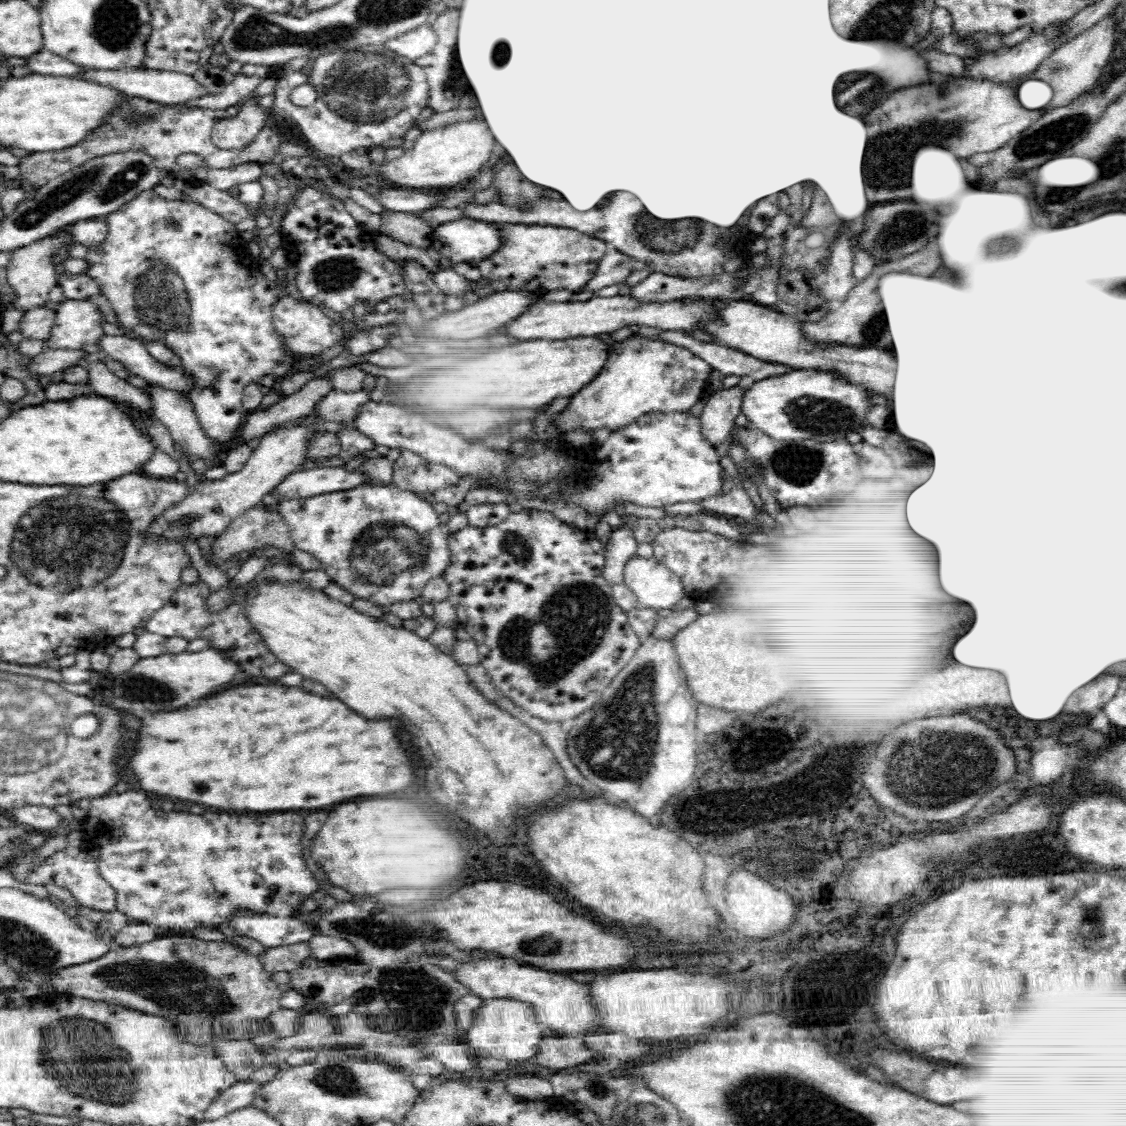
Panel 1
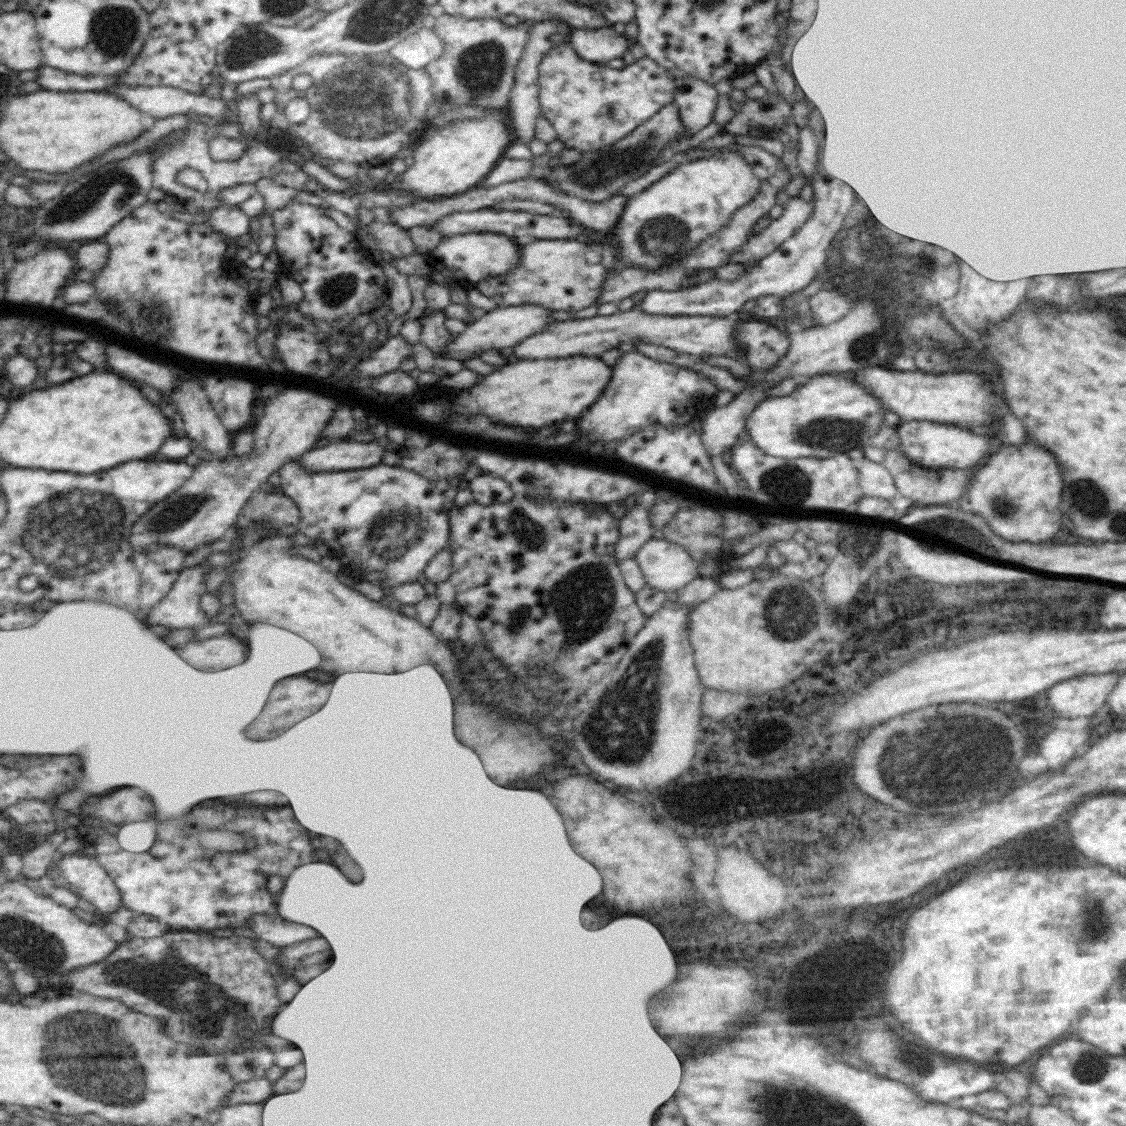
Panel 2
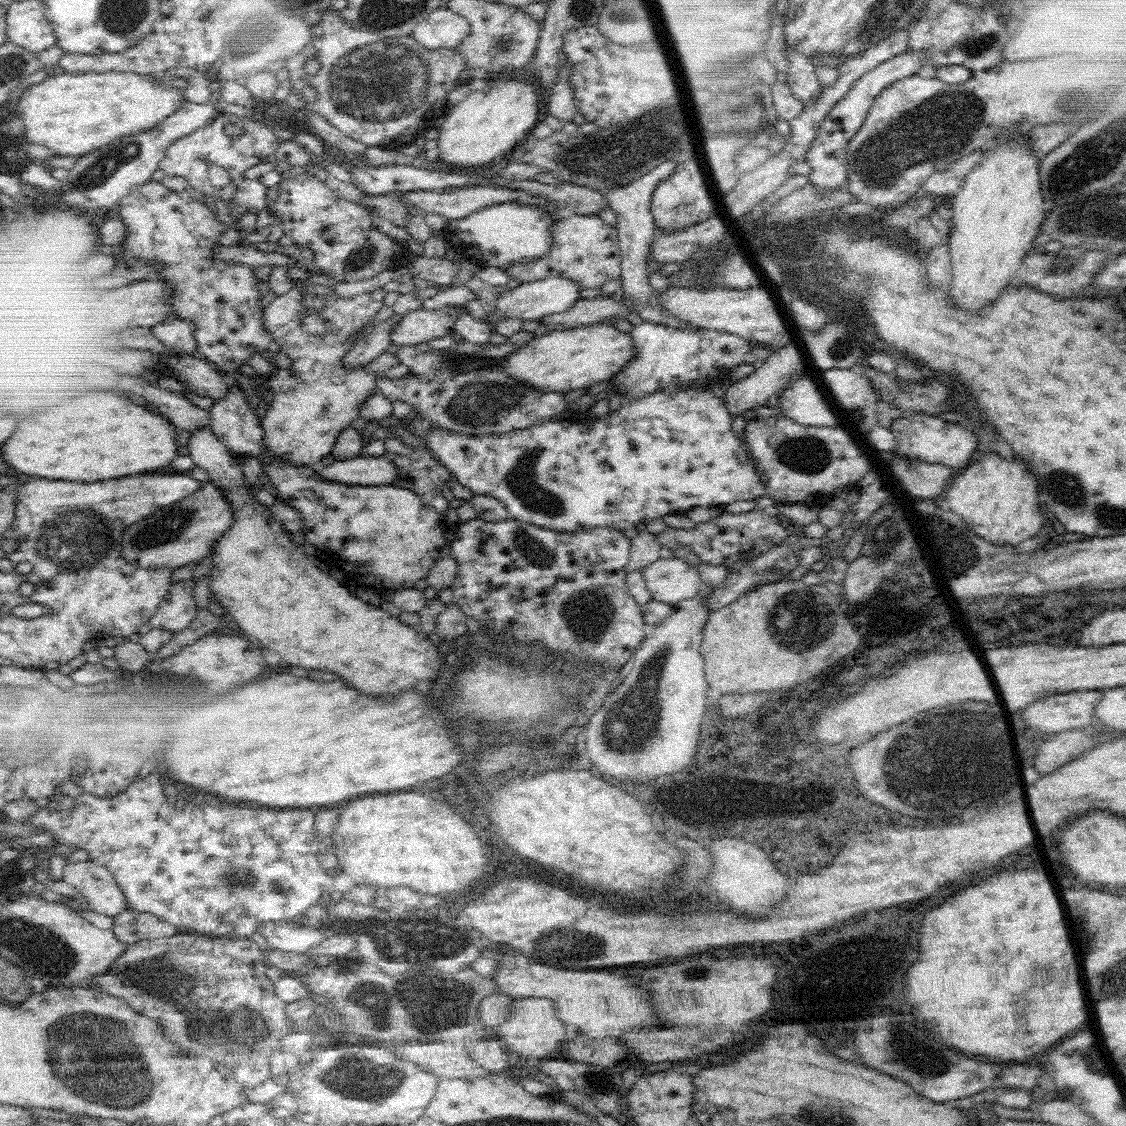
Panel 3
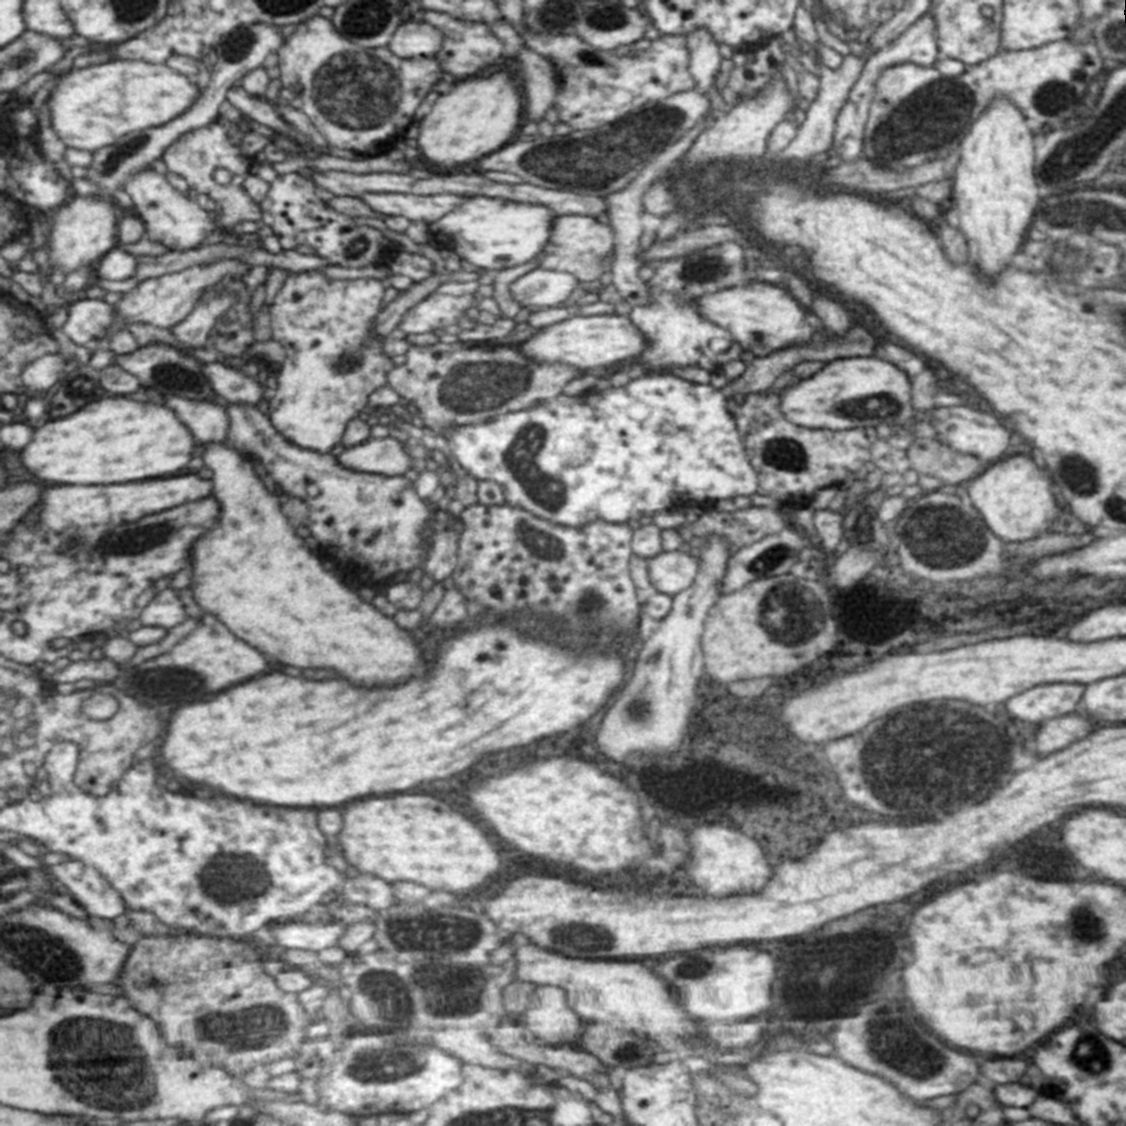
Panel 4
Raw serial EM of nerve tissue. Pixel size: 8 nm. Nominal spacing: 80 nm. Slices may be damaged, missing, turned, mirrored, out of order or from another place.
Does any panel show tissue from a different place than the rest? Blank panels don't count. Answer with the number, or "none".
none

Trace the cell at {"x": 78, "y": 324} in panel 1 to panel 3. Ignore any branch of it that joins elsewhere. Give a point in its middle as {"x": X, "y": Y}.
{"x": 146, "y": 303}

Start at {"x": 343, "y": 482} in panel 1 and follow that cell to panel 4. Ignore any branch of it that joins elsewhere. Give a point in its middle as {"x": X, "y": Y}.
{"x": 385, "y": 457}

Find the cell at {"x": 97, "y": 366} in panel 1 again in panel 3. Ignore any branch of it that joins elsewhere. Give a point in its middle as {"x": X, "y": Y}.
{"x": 183, "y": 414}

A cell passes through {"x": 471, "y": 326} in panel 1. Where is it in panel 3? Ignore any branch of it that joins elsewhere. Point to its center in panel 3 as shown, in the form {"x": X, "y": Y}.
{"x": 532, "y": 301}

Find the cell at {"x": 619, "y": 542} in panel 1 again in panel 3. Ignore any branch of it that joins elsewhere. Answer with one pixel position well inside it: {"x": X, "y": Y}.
{"x": 645, "y": 549}

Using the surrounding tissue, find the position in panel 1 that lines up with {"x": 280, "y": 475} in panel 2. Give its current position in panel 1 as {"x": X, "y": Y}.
{"x": 276, "y": 492}

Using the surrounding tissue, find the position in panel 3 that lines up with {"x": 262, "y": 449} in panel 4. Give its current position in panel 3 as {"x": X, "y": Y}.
{"x": 258, "y": 452}

